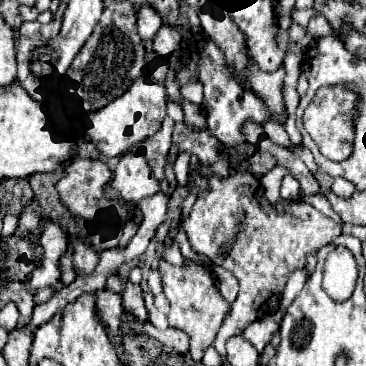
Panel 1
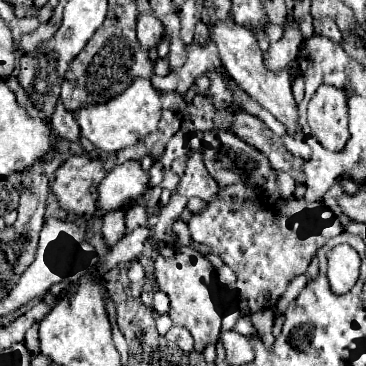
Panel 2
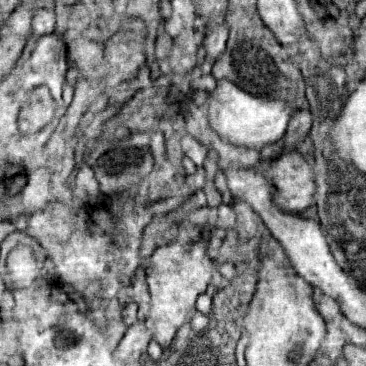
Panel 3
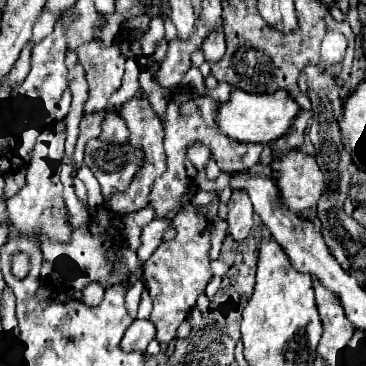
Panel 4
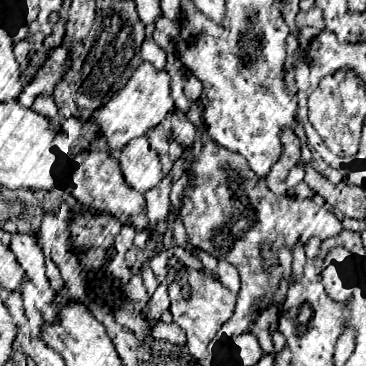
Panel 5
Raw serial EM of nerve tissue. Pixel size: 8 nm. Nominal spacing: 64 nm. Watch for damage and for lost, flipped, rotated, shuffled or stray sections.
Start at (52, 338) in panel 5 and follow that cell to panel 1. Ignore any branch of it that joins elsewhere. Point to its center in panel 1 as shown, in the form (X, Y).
(75, 337)

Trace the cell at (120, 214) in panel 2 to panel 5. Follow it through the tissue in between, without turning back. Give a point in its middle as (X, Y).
(100, 230)

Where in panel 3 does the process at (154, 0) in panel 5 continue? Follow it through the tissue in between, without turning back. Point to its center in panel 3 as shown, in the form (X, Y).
(216, 35)

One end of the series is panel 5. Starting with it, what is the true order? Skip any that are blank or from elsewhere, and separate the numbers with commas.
5, 1, 2, 3, 4

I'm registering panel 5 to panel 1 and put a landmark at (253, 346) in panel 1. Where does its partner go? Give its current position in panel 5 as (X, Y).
(255, 336)

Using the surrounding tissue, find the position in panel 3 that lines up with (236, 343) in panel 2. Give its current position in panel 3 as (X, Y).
(129, 343)

